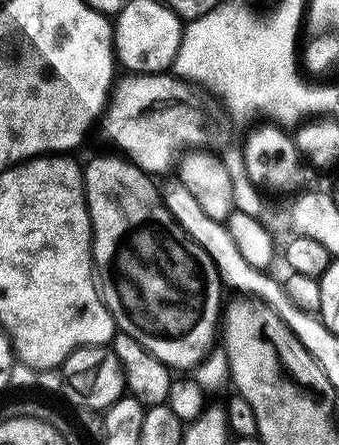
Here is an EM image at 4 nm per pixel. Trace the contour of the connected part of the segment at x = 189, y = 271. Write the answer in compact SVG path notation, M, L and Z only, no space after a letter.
M114 155L96 156L90 164L85 164L82 173L86 182L94 266L100 280L102 300L121 334L140 341L148 353L164 361L171 369L194 369L210 354L216 343L216 333L210 327L216 332L220 327L220 312L224 307L223 281L218 276L212 257L208 257L208 253L204 253L204 249L200 249L200 245L196 245L196 241L180 229L172 213L168 213L162 204L159 184L154 184L157 182L129 159Z

